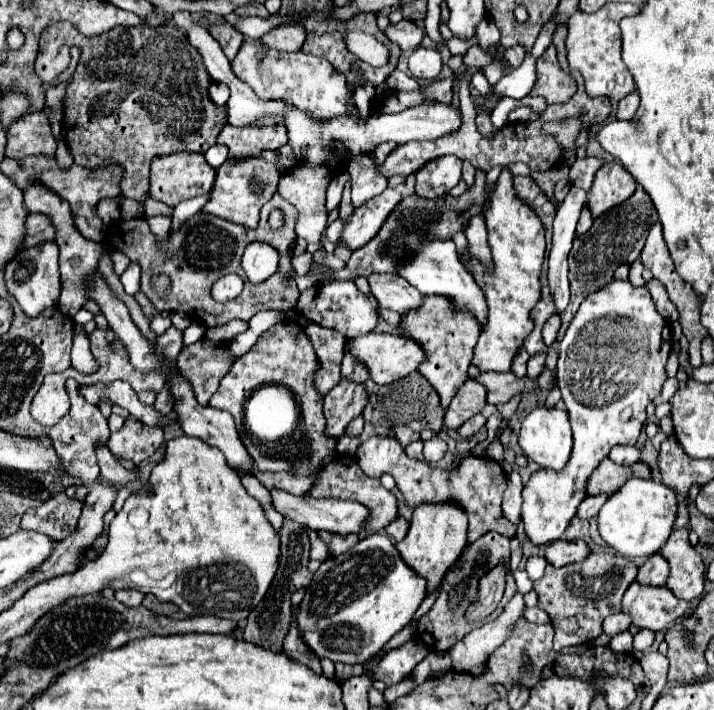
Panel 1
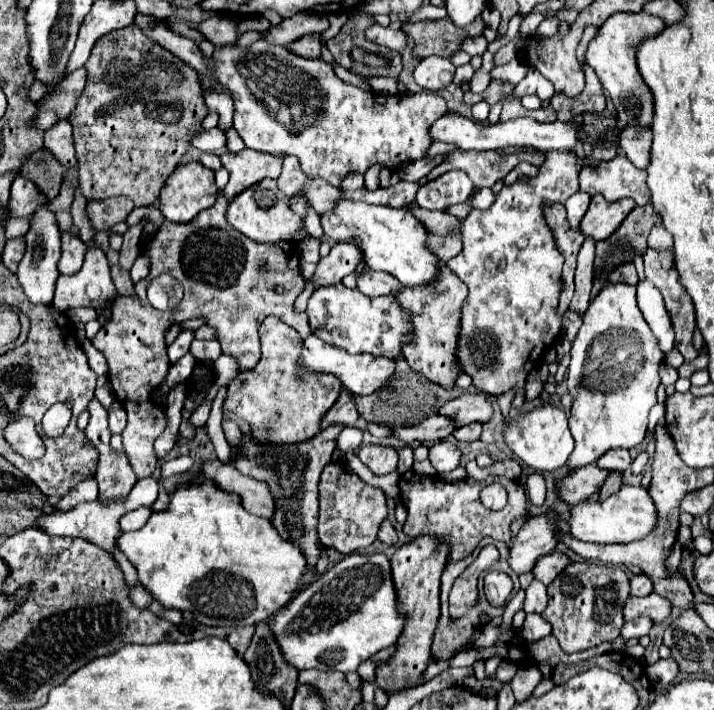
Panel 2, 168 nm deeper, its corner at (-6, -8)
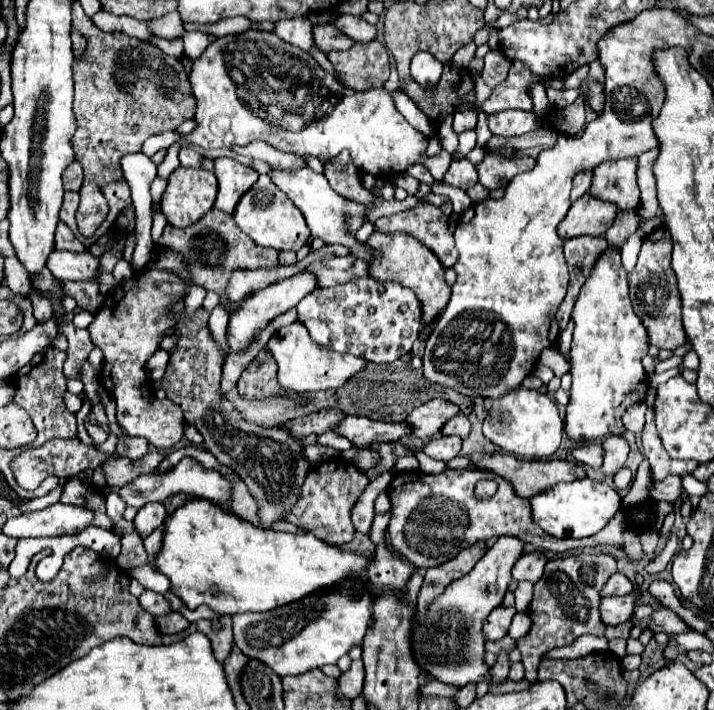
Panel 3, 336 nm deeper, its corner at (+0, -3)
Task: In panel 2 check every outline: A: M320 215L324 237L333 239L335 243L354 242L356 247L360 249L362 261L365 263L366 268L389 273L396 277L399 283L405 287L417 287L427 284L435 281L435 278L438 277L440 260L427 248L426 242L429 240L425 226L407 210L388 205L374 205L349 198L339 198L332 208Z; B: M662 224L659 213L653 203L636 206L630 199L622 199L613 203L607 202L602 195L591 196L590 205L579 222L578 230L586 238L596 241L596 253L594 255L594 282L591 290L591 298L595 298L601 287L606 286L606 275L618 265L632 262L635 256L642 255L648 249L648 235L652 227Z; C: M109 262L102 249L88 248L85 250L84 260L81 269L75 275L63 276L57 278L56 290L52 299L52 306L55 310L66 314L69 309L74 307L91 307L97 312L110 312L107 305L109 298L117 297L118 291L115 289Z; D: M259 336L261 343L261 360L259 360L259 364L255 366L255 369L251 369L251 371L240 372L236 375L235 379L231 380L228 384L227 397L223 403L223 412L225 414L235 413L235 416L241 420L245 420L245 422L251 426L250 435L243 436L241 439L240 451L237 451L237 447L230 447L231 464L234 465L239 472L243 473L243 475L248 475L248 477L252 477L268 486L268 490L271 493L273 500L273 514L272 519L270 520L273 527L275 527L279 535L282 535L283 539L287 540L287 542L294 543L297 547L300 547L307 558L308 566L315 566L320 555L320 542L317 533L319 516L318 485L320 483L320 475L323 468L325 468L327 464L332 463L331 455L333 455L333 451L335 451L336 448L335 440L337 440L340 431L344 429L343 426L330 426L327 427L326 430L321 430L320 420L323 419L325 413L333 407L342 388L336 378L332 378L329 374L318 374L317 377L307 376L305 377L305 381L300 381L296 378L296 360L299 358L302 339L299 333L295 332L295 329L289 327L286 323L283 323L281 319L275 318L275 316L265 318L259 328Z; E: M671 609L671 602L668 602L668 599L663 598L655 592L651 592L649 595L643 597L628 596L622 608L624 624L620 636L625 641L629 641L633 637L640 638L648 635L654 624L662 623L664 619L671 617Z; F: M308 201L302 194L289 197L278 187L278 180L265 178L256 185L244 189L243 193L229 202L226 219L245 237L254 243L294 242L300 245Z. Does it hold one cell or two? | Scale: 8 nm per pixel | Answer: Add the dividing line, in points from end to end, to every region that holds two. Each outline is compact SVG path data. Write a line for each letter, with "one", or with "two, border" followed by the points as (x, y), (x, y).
A: one
B: two, border (635, 205), (613, 232), (606, 238), (596, 242)
C: one
D: two, border (322, 431), (300, 442), (284, 443), (259, 441), (250, 433)
E: two, border (624, 622), (635, 616), (646, 615), (654, 623)
F: two, border (290, 197), (290, 207), (303, 220)

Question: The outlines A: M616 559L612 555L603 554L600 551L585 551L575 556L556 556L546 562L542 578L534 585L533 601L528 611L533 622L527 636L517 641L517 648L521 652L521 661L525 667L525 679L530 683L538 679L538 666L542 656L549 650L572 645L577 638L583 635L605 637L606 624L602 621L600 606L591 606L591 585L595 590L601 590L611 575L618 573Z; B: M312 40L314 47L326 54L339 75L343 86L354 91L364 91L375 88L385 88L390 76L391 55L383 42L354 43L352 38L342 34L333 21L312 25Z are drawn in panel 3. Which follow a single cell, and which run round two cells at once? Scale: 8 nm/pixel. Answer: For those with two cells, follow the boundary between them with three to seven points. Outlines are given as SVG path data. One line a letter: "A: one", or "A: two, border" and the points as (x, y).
A: one
B: two, border (353, 42), (344, 50), (330, 50), (326, 54)

